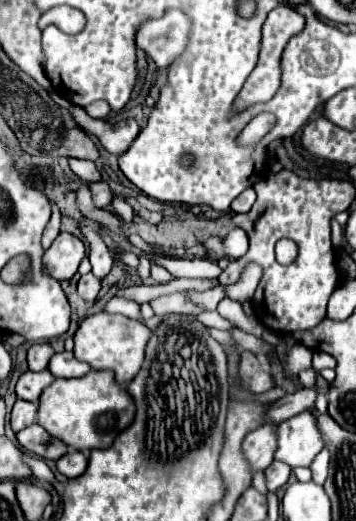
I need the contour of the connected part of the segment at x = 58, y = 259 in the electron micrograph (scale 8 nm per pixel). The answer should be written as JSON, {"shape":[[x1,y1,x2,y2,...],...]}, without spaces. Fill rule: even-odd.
{"shape":[[59,234,43,254,43,268,55,280,69,280,85,258,85,244,73,234]]}

